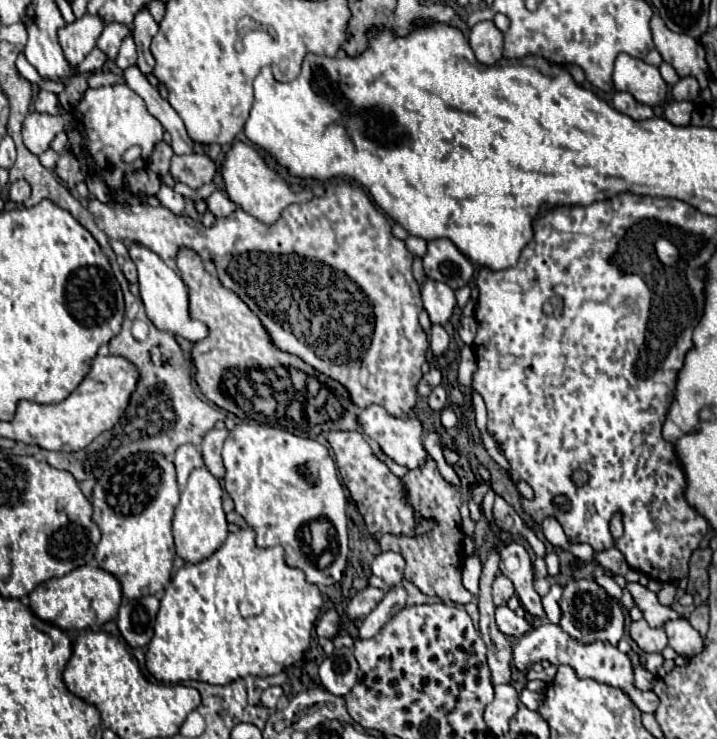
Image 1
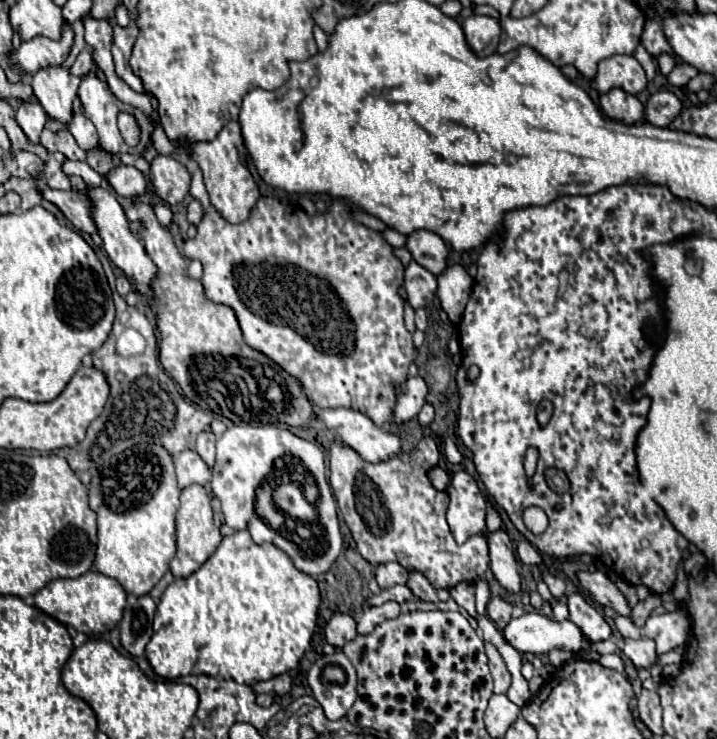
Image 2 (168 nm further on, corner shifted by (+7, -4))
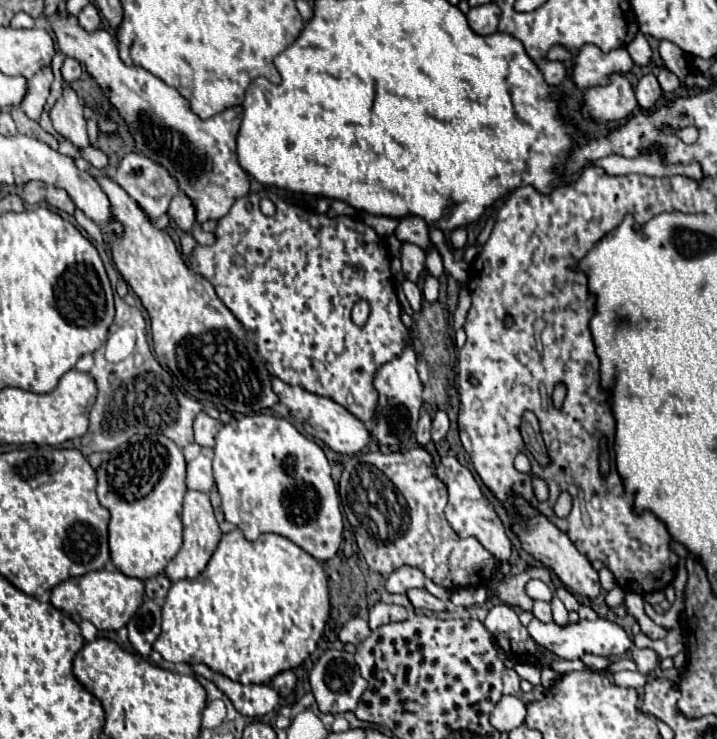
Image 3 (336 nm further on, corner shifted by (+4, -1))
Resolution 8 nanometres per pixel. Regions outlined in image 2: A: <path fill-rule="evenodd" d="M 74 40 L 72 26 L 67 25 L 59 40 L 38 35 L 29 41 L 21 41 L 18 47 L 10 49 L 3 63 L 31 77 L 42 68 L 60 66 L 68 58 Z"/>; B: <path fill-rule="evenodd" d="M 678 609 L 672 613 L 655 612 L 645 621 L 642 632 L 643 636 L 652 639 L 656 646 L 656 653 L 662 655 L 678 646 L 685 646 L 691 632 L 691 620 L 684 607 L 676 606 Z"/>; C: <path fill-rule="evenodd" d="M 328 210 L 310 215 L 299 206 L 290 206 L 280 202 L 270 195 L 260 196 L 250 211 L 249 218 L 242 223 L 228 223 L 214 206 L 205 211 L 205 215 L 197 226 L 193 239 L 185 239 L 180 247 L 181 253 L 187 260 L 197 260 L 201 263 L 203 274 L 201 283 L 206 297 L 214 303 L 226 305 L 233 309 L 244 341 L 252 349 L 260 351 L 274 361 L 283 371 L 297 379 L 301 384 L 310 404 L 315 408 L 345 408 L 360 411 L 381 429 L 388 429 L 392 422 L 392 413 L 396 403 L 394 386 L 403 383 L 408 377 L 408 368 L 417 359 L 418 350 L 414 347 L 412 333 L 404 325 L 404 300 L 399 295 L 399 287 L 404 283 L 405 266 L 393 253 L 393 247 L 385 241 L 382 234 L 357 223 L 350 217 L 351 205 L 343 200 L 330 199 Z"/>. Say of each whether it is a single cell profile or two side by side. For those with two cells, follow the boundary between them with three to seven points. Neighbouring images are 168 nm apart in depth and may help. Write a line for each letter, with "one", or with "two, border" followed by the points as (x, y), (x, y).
A: one
B: one
C: one

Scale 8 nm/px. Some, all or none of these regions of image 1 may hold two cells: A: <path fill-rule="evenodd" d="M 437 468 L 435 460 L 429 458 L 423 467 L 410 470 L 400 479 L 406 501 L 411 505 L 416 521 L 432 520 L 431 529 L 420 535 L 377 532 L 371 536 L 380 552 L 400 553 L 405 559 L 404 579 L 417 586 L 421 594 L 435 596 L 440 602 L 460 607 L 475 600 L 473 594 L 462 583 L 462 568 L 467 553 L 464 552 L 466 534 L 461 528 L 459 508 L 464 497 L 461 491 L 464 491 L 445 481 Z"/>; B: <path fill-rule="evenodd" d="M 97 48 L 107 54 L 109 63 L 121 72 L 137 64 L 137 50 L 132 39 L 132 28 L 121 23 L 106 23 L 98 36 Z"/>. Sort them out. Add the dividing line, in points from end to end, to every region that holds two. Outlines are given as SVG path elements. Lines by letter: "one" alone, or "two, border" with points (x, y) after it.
A: one
B: two, border (131, 36), (127, 36), (122, 41), (112, 63)

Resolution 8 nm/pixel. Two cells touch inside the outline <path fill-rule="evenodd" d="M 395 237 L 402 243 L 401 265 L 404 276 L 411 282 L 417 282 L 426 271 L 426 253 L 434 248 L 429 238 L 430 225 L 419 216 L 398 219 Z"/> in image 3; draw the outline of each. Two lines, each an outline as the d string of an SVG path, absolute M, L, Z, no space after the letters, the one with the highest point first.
M409 216L404 219L398 219L398 226L395 231L395 237L401 243L415 244L421 251L429 253L434 248L431 238L429 238L430 225L419 216Z
M402 243L401 265L404 276L411 282L417 282L426 271L426 252L415 244Z

